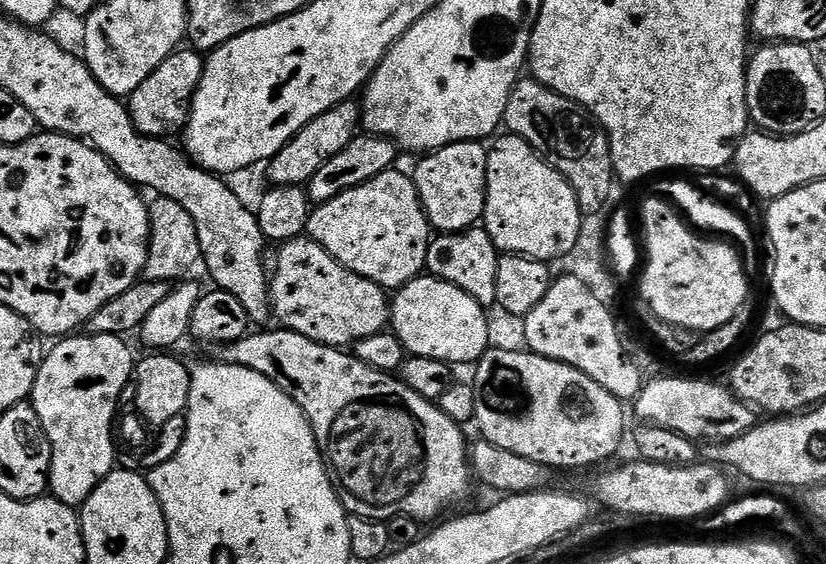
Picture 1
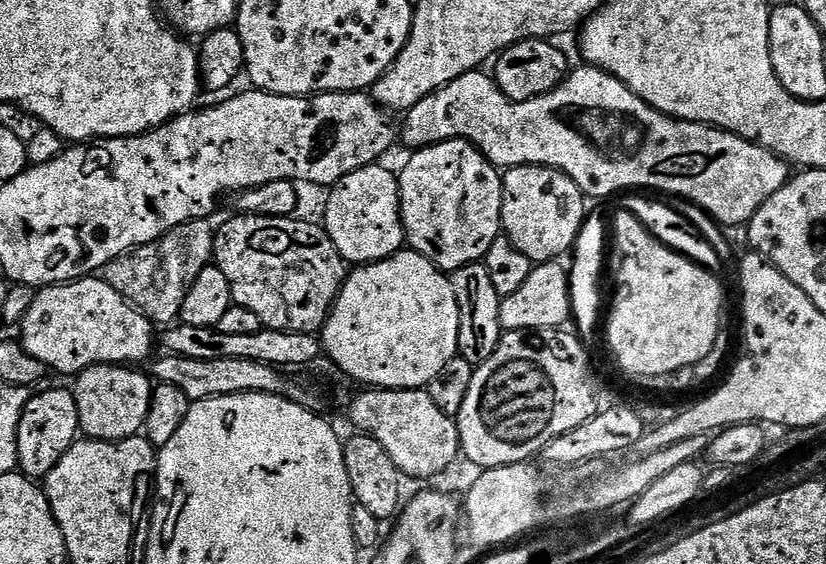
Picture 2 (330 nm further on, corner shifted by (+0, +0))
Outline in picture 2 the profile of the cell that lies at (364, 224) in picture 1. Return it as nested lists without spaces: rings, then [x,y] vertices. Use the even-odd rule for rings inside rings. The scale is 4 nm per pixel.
[[[377,162],[346,174],[337,184],[331,185],[329,192],[332,193],[324,200],[326,214],[322,227],[330,242],[334,242],[340,257],[349,265],[359,266],[388,260],[405,247],[404,219],[400,213],[400,181],[395,171],[391,172],[390,169],[383,168],[384,166],[383,163]]]

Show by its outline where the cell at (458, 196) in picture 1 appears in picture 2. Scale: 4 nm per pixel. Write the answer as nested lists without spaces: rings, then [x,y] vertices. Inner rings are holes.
[[[444,140],[440,144],[431,144],[429,148],[422,148],[411,153],[412,156],[404,164],[404,169],[399,169],[400,181],[400,213],[404,219],[404,234],[411,251],[420,252],[431,264],[436,265],[441,272],[451,274],[462,266],[483,261],[486,250],[490,250],[490,242],[494,242],[502,234],[502,198],[504,197],[504,182],[496,165],[478,151],[468,140]]]

